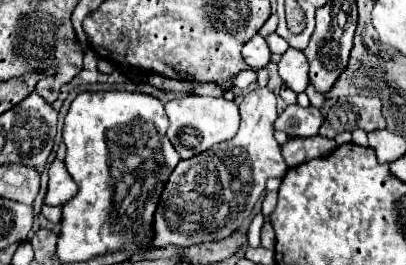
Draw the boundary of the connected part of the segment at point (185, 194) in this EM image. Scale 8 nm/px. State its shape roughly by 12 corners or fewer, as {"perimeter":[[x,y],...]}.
{"perimeter":[[276,94],[244,96],[240,130],[180,160],[152,246],[232,236],[288,164]]}

